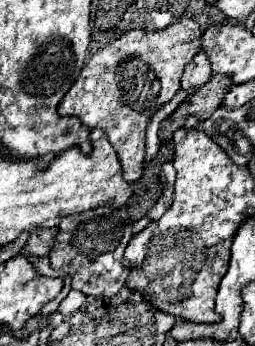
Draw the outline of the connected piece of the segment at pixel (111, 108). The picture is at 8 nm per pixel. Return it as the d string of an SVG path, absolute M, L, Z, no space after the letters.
M182 16L162 30L132 28L120 38L104 44L84 62L76 84L58 104L60 116L78 116L90 130L104 130L118 154L126 182L136 182L142 176L146 124L180 88L180 74L188 64L188 58L200 48L202 34L204 30L190 16Z

